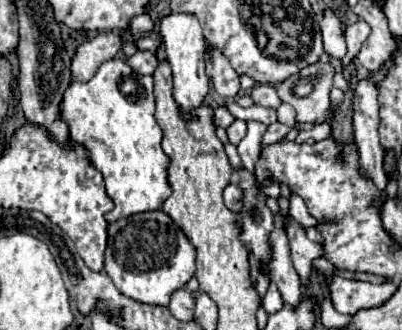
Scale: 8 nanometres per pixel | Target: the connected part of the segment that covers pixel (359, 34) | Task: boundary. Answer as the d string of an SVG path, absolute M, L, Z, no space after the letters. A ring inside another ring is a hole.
M358 21L358 23L350 25L350 27L346 27L346 43L348 43L350 59L356 57L358 49L368 39L368 35L370 35L370 25L366 21Z

